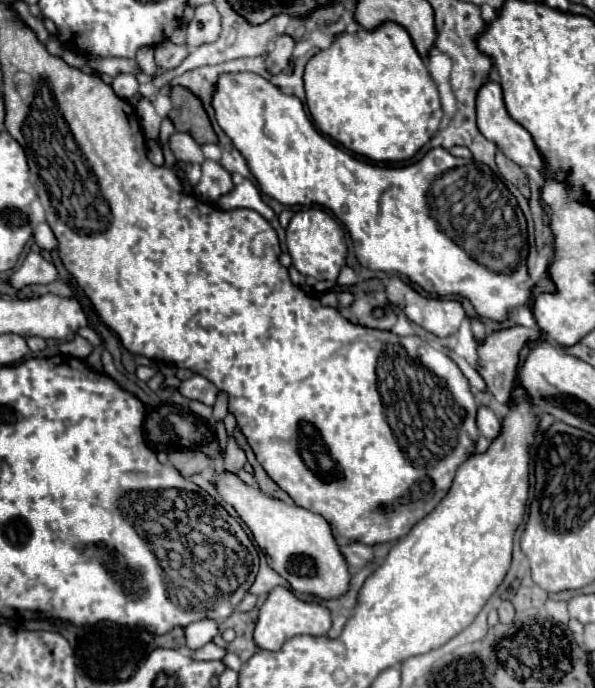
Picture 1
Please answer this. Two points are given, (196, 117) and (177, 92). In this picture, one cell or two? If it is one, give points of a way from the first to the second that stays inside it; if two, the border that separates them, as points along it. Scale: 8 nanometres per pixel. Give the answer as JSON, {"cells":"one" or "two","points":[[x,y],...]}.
{"cells":"one","points":[[190,104]]}

